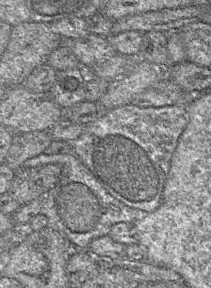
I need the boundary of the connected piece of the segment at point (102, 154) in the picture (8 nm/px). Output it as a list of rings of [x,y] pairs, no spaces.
[[[124,105],[109,110],[97,120],[86,124],[82,134],[73,142],[72,152],[114,198],[128,207],[151,213],[161,204],[171,158],[187,124],[187,106],[141,108]]]

